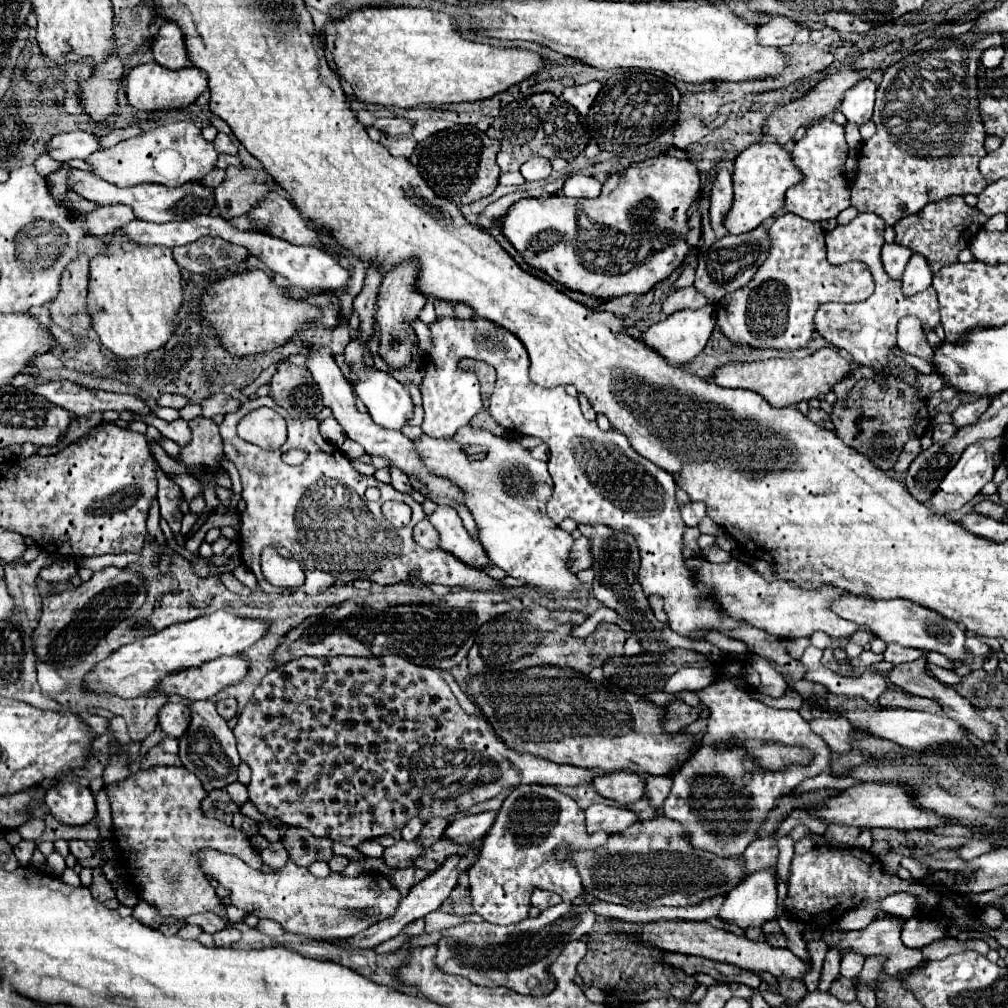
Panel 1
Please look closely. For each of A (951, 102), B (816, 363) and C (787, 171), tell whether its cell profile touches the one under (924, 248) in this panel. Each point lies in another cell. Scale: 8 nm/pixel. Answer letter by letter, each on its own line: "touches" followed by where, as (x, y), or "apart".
A: touches (926, 205)
B: apart
C: apart

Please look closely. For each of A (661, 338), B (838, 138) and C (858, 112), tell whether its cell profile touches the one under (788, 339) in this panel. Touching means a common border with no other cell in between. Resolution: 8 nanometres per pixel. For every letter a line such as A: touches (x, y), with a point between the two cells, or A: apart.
A: touches (715, 315)
B: touches (803, 217)
C: apart

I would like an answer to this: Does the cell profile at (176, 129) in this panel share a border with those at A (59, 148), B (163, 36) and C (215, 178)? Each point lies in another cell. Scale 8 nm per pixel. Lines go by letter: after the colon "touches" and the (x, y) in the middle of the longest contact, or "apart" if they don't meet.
A: touches (92, 153)
B: apart
C: touches (206, 174)

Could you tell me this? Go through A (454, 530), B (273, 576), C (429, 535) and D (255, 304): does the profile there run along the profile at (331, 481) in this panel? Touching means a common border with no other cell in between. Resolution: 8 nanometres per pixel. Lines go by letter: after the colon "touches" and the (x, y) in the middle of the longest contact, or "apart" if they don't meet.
A: touches (458, 558)
B: touches (261, 569)
C: touches (416, 541)
D: apart

